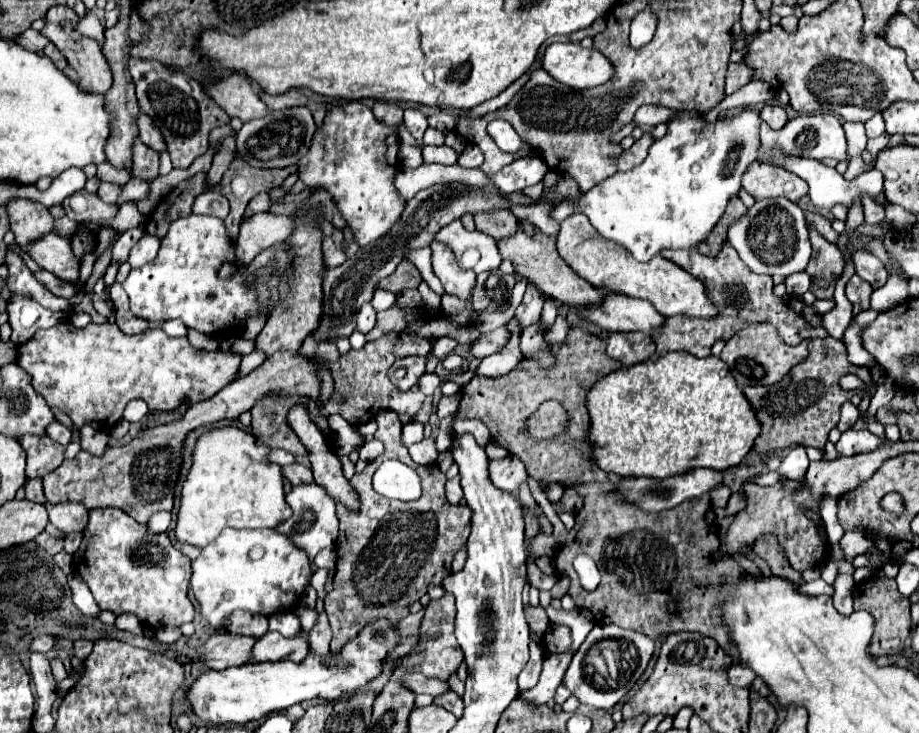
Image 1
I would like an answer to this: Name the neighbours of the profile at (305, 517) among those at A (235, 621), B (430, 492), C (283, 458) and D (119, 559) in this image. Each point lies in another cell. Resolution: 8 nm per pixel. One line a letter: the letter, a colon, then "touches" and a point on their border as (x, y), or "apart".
A: apart
B: touches (338, 525)
C: apart
D: apart

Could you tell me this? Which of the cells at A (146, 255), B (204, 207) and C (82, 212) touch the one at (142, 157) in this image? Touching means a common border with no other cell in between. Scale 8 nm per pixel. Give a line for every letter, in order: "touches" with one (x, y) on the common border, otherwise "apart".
A: apart
B: apart
C: apart

